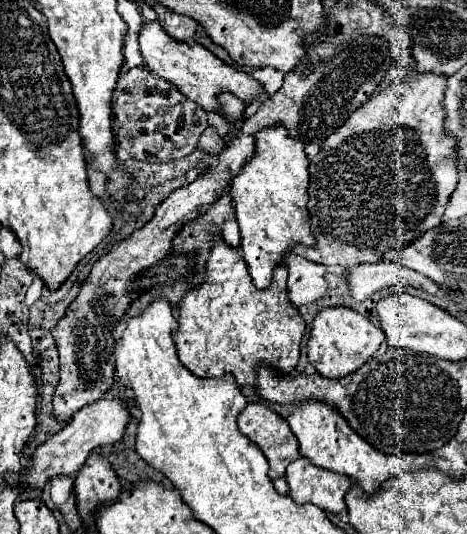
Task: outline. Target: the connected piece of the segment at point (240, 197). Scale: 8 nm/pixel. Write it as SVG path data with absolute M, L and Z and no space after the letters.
M264 128L256 134L256 154L252 160L240 170L238 176L234 176L230 192L234 200L234 210L236 210L236 220L240 224L242 232L242 258L248 266L248 272L256 284L256 288L264 290L272 284L274 268L284 264L286 254L294 248L294 244L304 244L304 246L316 246L316 238L312 236L310 230L310 216L308 216L308 158L304 152L304 144L298 140L292 140L284 128Z

